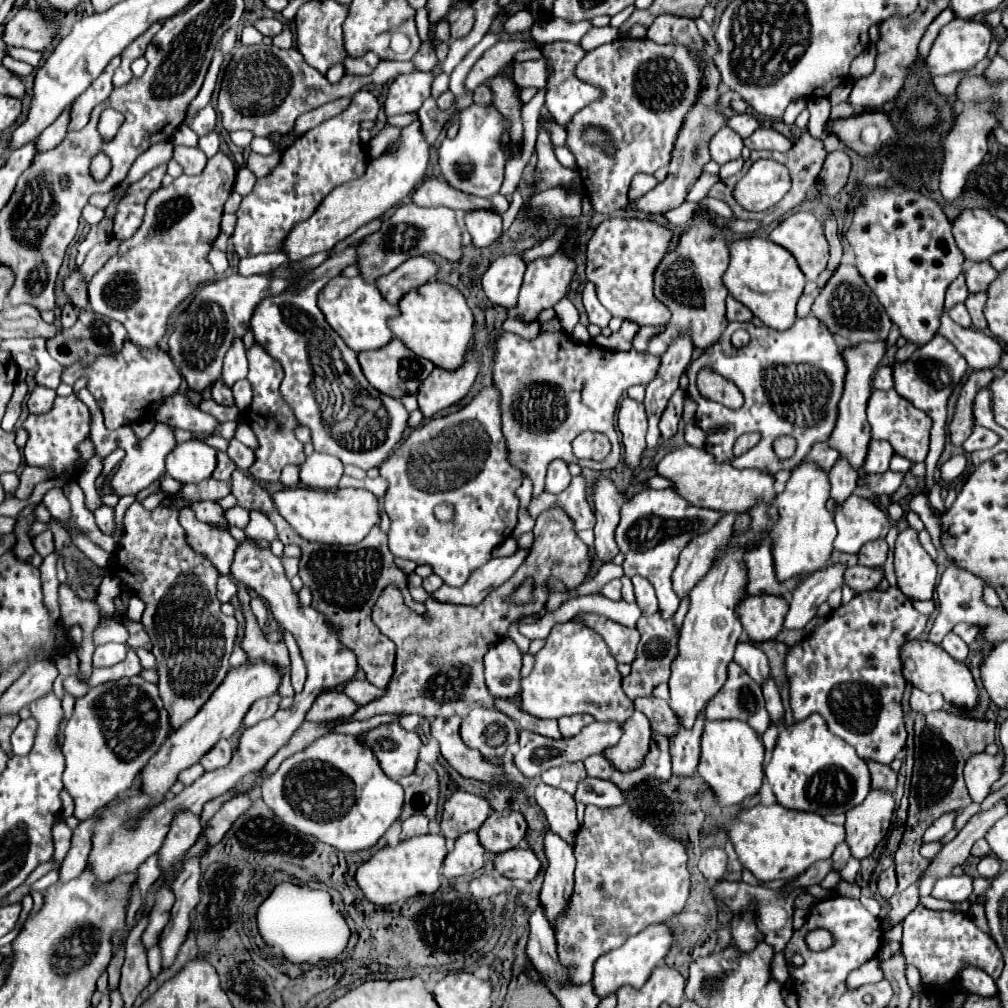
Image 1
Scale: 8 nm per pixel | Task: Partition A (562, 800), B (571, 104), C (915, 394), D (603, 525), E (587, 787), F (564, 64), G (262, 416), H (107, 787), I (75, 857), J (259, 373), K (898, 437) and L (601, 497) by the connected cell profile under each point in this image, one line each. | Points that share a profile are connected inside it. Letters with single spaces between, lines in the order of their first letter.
A
B F
C
D L
E
G J
H
I
K

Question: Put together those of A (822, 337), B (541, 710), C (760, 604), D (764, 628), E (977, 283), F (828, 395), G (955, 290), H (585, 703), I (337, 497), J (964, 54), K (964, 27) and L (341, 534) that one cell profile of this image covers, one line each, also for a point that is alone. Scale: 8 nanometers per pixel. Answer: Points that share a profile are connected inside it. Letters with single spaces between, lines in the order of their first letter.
A F
B H
C D
E
G
I L
J K

